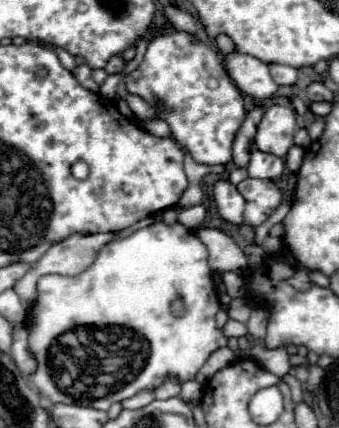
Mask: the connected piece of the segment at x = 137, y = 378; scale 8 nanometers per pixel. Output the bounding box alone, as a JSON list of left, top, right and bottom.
[29,221,227,411]

